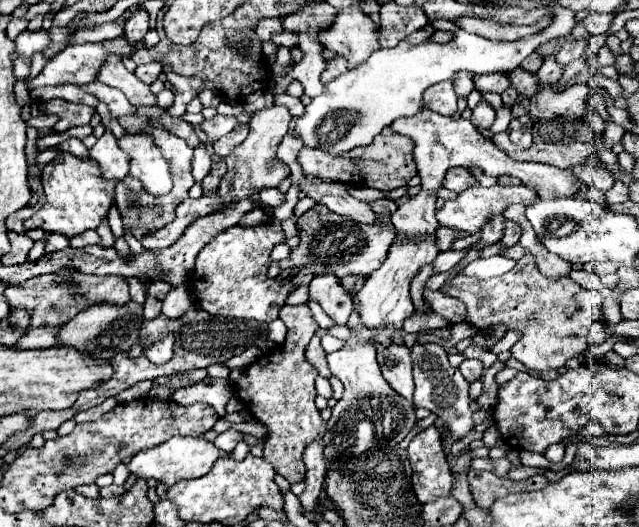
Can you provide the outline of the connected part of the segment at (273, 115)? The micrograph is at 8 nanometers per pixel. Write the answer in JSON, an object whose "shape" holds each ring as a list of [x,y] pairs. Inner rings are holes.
{"shape":[[[272,105],[252,115],[248,137],[226,157],[228,173],[222,177],[218,187],[218,197],[222,199],[224,207],[236,203],[242,197],[250,197],[252,191],[260,191],[264,187],[278,187],[286,177],[290,177],[290,167],[282,161],[276,161],[276,149],[288,133],[290,121],[292,115],[284,105]]]}

